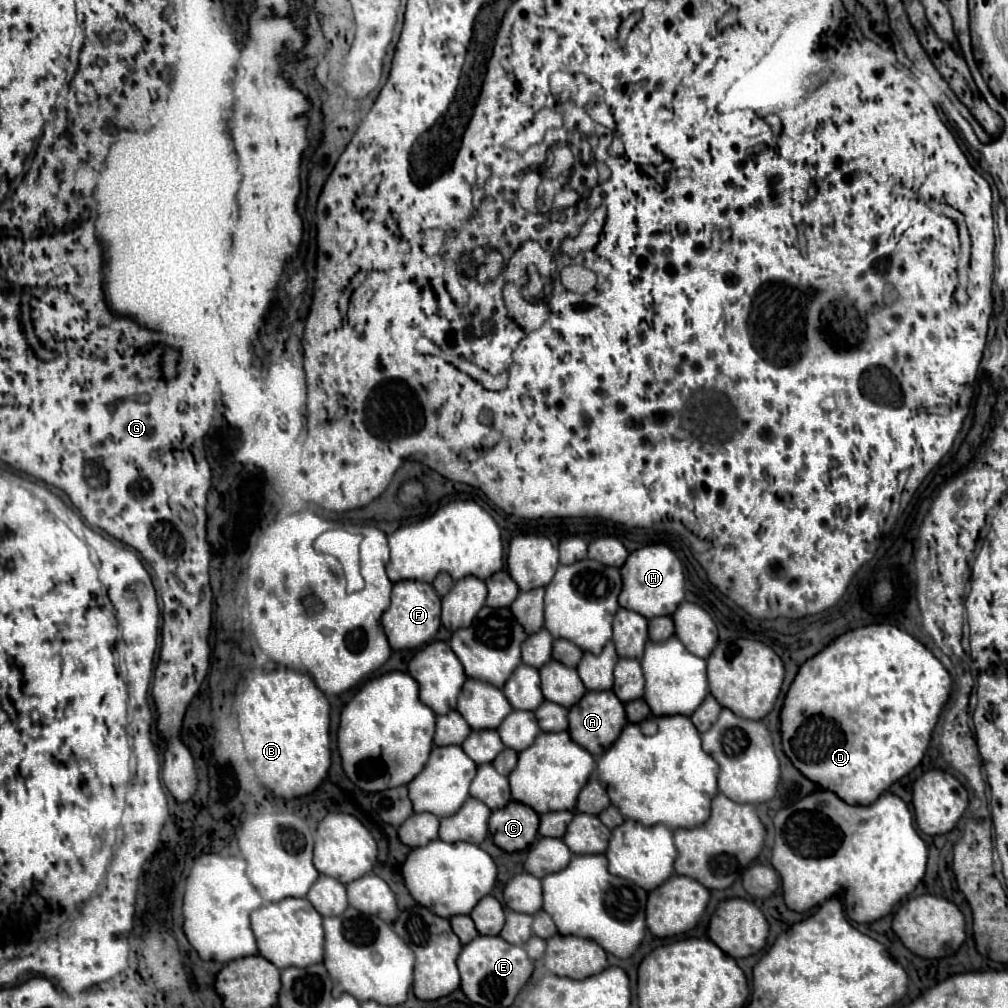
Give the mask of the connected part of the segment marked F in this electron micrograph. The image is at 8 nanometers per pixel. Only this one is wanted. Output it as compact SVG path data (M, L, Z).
M397 581L393 583L391 607L383 613L381 625L393 649L417 649L433 639L441 625L441 599L433 585L421 581Z

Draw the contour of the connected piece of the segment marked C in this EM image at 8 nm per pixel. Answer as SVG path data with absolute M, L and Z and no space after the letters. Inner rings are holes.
M509 801L505 807L491 813L489 829L493 841L503 851L527 849L537 837L539 815L523 803Z

